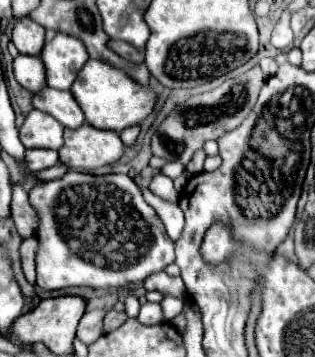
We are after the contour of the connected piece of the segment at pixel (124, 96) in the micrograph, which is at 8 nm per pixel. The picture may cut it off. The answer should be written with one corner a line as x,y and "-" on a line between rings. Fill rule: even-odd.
88,60
84,64
70,92
74,94
78,106
82,108
88,124
102,130
116,130
116,132
120,132
126,126
140,124
152,112
152,106
156,100
156,96
150,90
140,88
140,84
130,80
124,74
124,70
118,70
100,60

